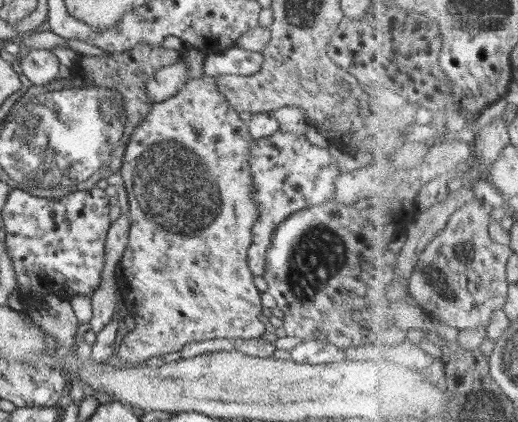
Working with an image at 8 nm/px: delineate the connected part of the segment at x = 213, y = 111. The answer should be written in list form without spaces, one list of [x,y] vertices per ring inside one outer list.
[[[202,76],[200,79],[192,79],[180,85],[174,95],[168,99],[152,105],[150,112],[135,128],[127,140],[123,161],[119,167],[119,174],[124,182],[128,201],[128,219],[130,227],[127,233],[127,244],[122,257],[118,261],[113,277],[119,287],[119,294],[127,313],[134,321],[134,329],[117,339],[113,359],[116,363],[132,366],[141,365],[155,355],[164,357],[167,353],[178,352],[186,343],[202,341],[204,339],[228,338],[250,339],[260,338],[268,328],[260,318],[261,297],[254,287],[252,274],[247,266],[247,249],[251,244],[251,227],[257,220],[259,211],[255,206],[252,196],[252,183],[250,183],[248,147],[251,146],[253,137],[248,133],[246,123],[240,119],[240,115],[234,111],[226,99],[218,93],[214,76]]]

